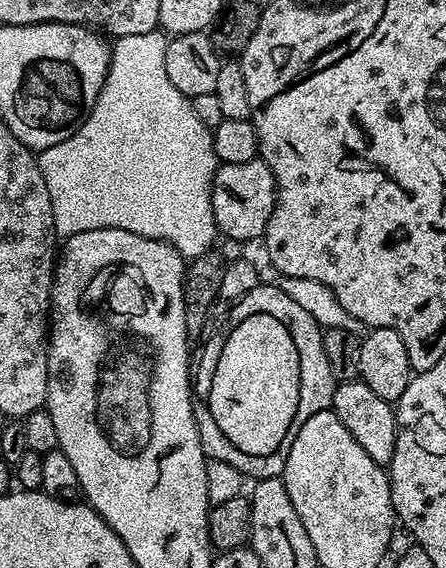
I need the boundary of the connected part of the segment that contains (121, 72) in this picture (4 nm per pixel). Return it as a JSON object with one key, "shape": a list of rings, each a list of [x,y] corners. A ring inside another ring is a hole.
{"shape":[[[161,31],[117,37],[110,49],[106,81],[86,120],[64,142],[37,153],[48,198],[52,198],[55,237],[84,234],[88,230],[119,228],[149,240],[162,240],[183,258],[202,258],[214,244],[216,229],[210,186],[220,161],[214,153],[211,129],[196,118],[190,97],[180,94],[166,73],[168,40]]]}

